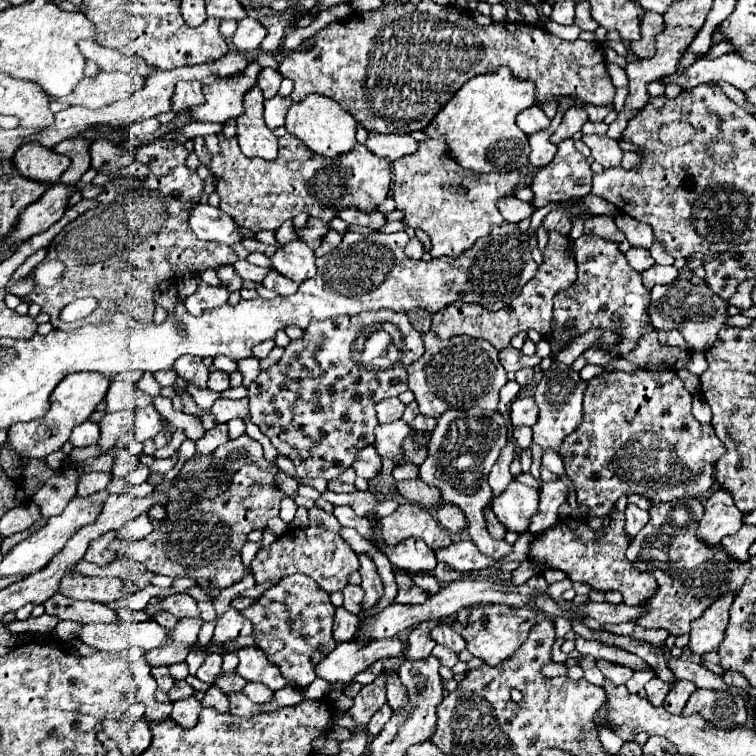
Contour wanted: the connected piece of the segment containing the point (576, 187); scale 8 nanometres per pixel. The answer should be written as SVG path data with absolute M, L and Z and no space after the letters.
M565 139L559 143L553 161L535 175L531 183L535 199L531 205L545 207L547 203L583 197L591 191L591 175L593 171L587 159L575 149L575 141Z

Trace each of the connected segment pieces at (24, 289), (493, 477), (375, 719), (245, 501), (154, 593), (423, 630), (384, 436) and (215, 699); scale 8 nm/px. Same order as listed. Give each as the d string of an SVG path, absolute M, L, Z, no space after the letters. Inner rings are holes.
M27 275L27 277L23 277L23 279L19 279L19 281L9 281L7 285L5 285L5 291L7 293L13 293L13 295L17 295L17 297L27 297L31 291L33 291L33 287L35 287L35 283L33 283L33 277L31 275Z
M507 443L507 447L501 451L497 463L493 465L493 469L489 473L489 485L493 489L491 501L495 497L499 497L507 489L507 485L513 481L513 475L509 473L509 463L513 461L513 453L515 453L515 445L513 443Z
M385 703L373 717L371 717L371 721L369 721L369 725L367 725L367 731L369 733L373 733L373 735L377 735L381 729L383 729L383 725L391 719L391 707L389 707L389 703Z
M245 463L233 475L233 483L223 495L201 499L187 507L187 511L167 515L161 529L155 529L141 541L125 541L117 537L111 551L143 563L157 575L193 577L201 587L229 587L245 575L239 551L245 545L247 535L255 529L263 529L271 517L277 517L281 499L297 497L297 487L299 483L275 463L269 469L261 469L257 463Z
M149 585L144 589L138 590L119 601L105 603L110 609L117 611L120 608L128 608L130 610L144 610L148 602L153 597L163 599L172 594L171 588L162 588L154 585Z
M441 617L441 619L427 619L423 623L419 623L409 639L407 639L407 659L425 659L431 655L431 649L435 647L435 641L431 639L431 629L437 625L445 625L451 623L451 617Z
M403 419L375 429L375 447L379 455L399 463L403 459L403 441L411 435L411 431L413 431L411 425L405 423Z
M211 685L211 687L207 689L205 699L203 699L203 705L205 705L205 707L215 707L215 709L219 709L219 711L227 711L227 709L229 709L227 699L225 699L223 691L221 691L217 685Z

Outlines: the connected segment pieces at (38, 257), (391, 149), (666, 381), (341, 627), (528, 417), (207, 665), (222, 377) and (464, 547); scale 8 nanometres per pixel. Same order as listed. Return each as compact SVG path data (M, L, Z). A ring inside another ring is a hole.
M39 249L39 251L37 251L37 253L33 253L31 257L27 257L27 259L25 259L25 263L23 263L15 273L13 273L13 277L15 277L15 279L19 279L19 275L27 275L27 273L31 273L31 271L33 271L41 261L43 261L43 257L45 257L45 255L47 255L47 249Z
M369 133L367 139L367 149L373 151L379 157L387 157L391 161L411 155L419 149L419 143L411 135L379 135L379 133Z
M637 369L633 373L603 373L587 383L583 423L567 437L559 457L563 459L567 477L575 485L577 501L589 509L587 525L591 529L601 529L605 515L613 511L621 495L637 493L647 497L653 505L701 497L711 489L713 469L723 453L725 447L715 435L715 429L711 425L699 423L691 415L691 393L675 373L653 373Z
M337 607L335 609L333 637L335 637L337 643L341 643L341 641L353 641L357 625L359 625L359 615L349 613L345 607Z
M517 397L511 403L511 425L521 427L521 425L535 425L537 423L537 403L533 397Z
M207 655L205 663L197 669L197 677L205 683L213 683L213 679L221 673L221 655Z
M211 373L209 375L209 389L221 393L225 389L229 389L231 383L229 383L229 375L227 373Z
M457 541L449 547L435 551L437 561L449 565L455 571L471 571L471 569L483 569L493 565L493 559L487 559L471 541Z

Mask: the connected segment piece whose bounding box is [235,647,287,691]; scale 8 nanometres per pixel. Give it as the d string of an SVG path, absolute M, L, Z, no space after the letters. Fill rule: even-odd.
M243 647L237 651L237 655L239 655L239 665L235 671L245 681L259 681L267 685L271 691L279 691L287 685L279 667L275 667L275 663L271 663L265 651L259 651L259 647Z

